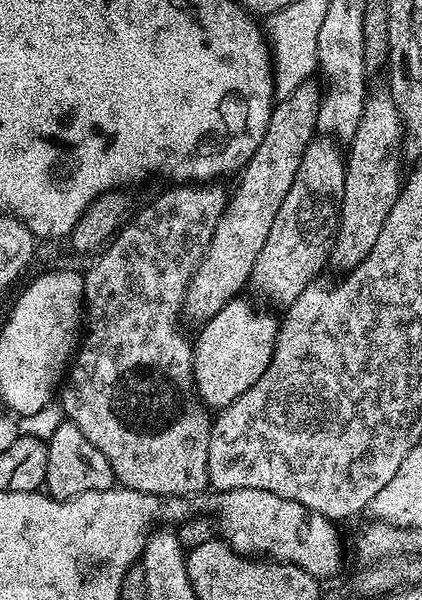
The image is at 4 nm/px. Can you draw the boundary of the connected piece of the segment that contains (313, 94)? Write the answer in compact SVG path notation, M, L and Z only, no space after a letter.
M308 79L298 89L292 90L290 96L279 99L274 105L274 109L270 112L268 118L268 130L264 130L264 138L260 138L260 146L256 146L256 154L252 154L252 158L242 169L240 175L237 177L238 185L235 186L234 192L232 188L232 195L227 199L226 209L220 218L220 222L216 226L216 230L212 234L212 242L208 246L208 250L204 254L204 258L200 262L200 266L194 271L194 277L190 280L190 285L186 291L186 297L182 299L182 316L185 319L190 319L194 326L201 326L206 321L211 320L229 300L239 299L241 288L245 289L250 282L250 275L252 274L252 266L256 266L256 258L260 254L260 250L264 250L264 242L268 239L268 234L272 230L272 222L276 222L276 213L280 211L280 206L284 202L284 198L288 198L288 190L292 190L292 182L296 182L296 170L300 170L300 162L304 158L304 150L308 150L310 141L314 139L318 132L318 103L322 101L322 88L317 83L314 85L313 79Z

